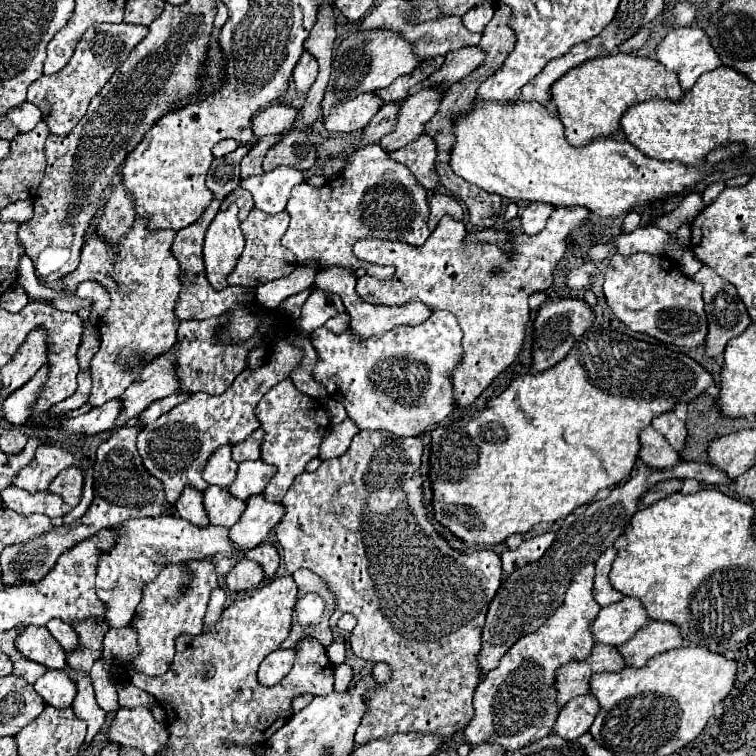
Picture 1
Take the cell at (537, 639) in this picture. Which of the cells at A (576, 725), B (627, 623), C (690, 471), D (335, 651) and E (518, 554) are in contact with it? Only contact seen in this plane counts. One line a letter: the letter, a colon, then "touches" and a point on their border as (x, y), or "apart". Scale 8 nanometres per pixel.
A: touches (557, 719)
B: touches (592, 624)
C: touches (544, 622)
D: apart
E: apart

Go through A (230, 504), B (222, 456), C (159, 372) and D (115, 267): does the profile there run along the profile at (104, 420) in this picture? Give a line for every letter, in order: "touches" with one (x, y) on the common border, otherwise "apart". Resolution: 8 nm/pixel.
A: apart
B: apart
C: touches (119, 413)
D: touches (105, 402)

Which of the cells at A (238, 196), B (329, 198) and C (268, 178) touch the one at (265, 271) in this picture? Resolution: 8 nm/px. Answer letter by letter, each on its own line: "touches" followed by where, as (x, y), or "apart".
A: touches (247, 215)
B: touches (283, 235)
C: touches (268, 212)

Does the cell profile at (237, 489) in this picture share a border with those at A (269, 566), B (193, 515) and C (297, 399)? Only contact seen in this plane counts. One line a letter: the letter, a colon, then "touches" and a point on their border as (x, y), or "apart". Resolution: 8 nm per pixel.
A: apart
B: apart
C: touches (272, 476)

